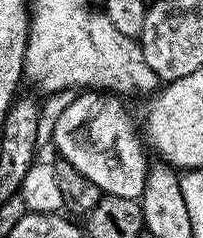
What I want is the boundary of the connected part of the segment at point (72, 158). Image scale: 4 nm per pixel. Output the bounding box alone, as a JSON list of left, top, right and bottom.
[52,90,150,200]

